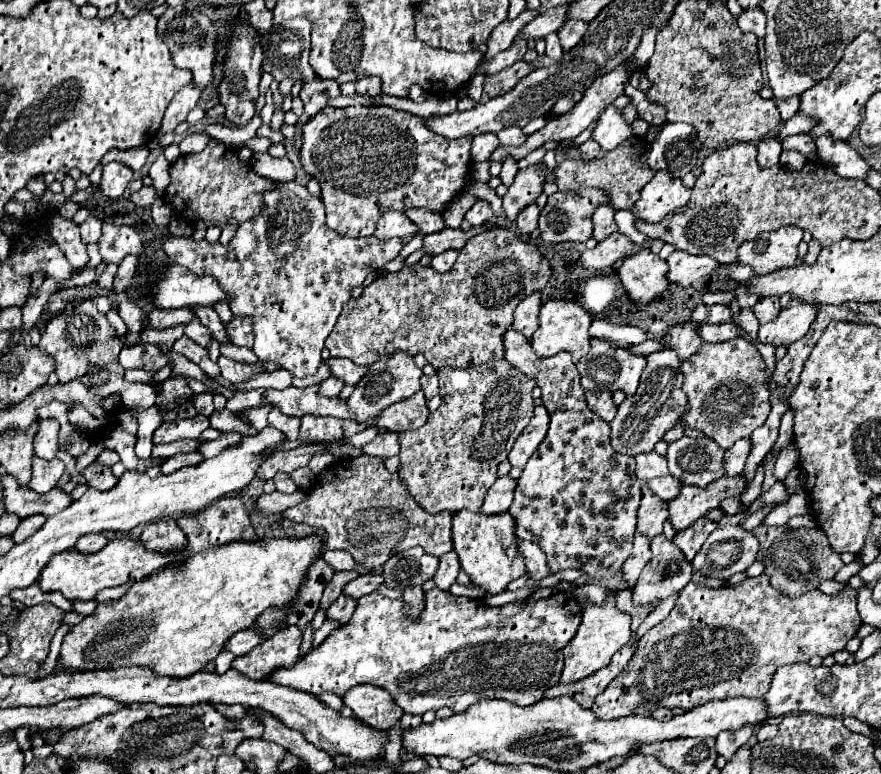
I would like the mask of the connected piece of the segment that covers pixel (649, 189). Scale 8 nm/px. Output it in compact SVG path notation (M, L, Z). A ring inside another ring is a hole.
M656 171L652 181L642 187L632 213L640 221L660 223L668 213L684 207L688 199L690 189L686 189L680 179L670 177L666 171Z

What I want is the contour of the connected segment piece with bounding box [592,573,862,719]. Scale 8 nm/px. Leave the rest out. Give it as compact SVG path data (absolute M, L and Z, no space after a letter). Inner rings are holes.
M764 573L760 577L746 577L734 585L722 585L718 589L688 583L678 595L670 615L638 641L626 669L618 673L618 677L612 679L612 683L596 697L592 711L600 715L600 719L614 719L624 715L650 715L652 707L680 707L688 711L716 699L764 697L776 667L804 663L814 655L834 655L846 647L860 625L862 621L850 587L844 595L836 597L812 589L798 599L788 599L770 587Z

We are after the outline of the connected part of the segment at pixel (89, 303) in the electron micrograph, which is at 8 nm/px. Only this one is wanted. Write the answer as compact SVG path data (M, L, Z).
M82 299L72 313L52 317L40 335L38 349L54 357L58 383L80 379L86 387L92 387L92 393L96 395L112 395L120 389L126 389L124 369L118 363L122 343L120 339L116 339L114 347L114 327L106 321L104 313L96 309L96 303L92 299Z

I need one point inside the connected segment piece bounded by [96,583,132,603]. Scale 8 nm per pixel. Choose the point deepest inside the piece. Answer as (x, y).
(114, 593)

